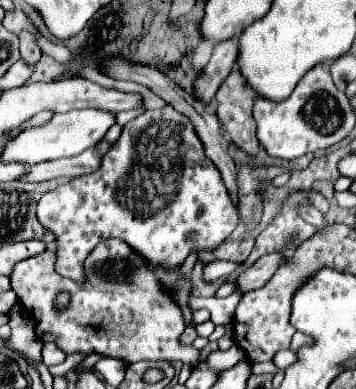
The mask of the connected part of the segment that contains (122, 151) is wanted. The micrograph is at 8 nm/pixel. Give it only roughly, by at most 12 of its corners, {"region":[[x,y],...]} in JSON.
{"region":[[190,120],[128,122],[44,194],[56,272],[120,238],[150,268],[218,248],[238,210]]}

